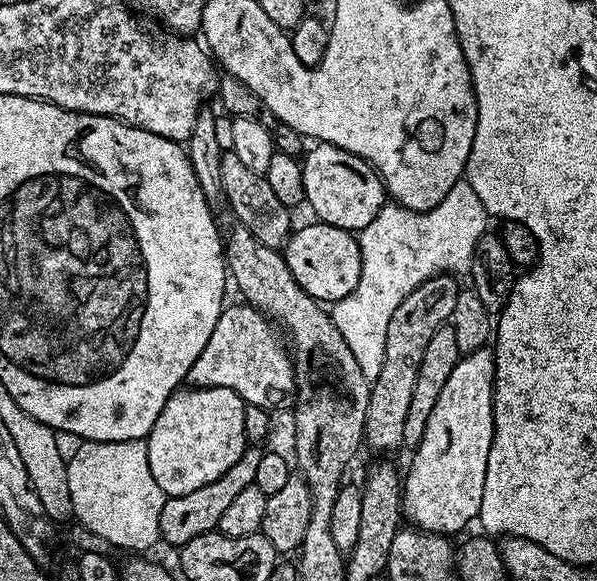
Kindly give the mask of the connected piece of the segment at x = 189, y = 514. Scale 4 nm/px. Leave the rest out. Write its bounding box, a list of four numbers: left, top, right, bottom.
[159,447,263,547]

